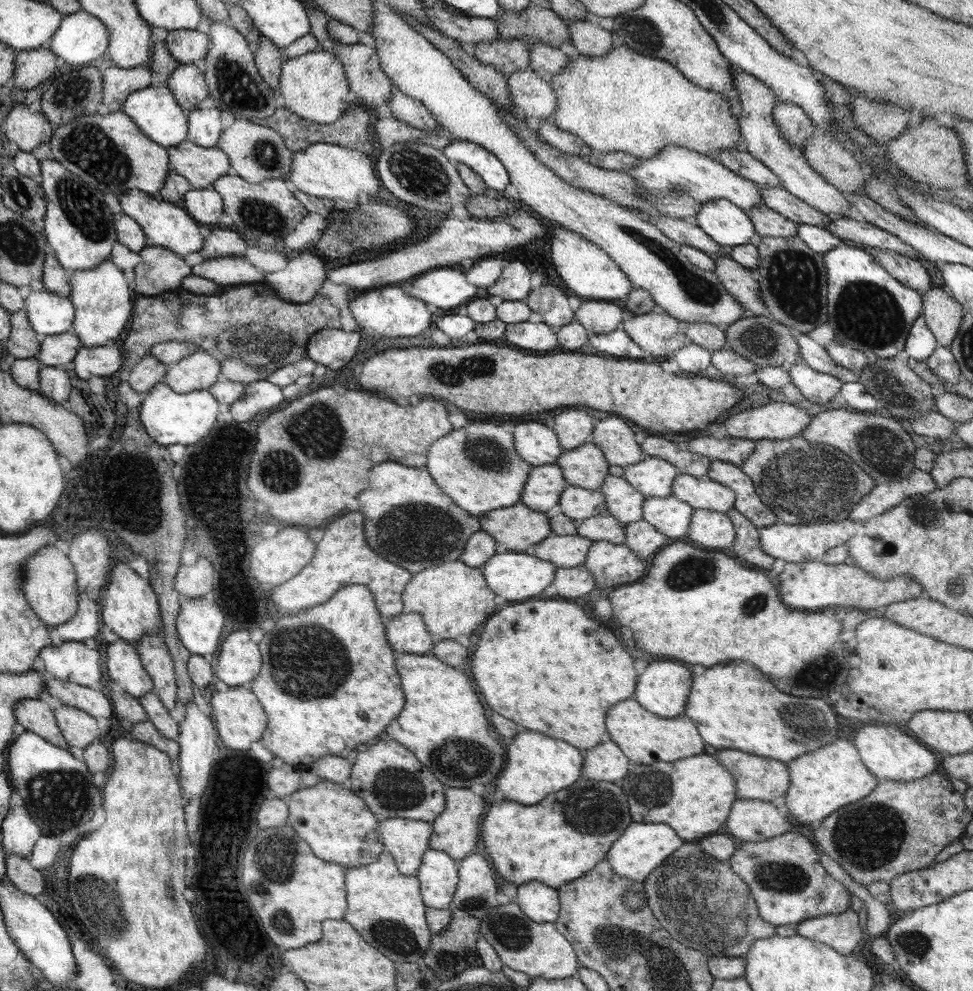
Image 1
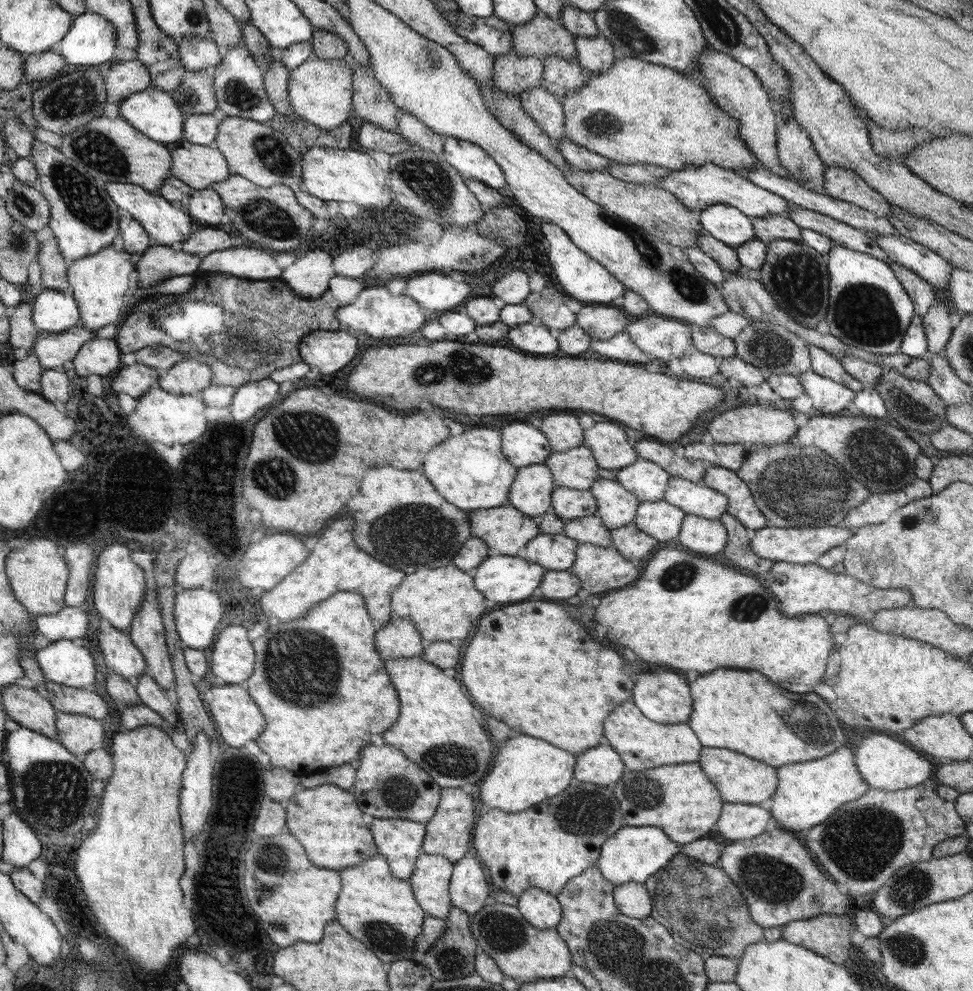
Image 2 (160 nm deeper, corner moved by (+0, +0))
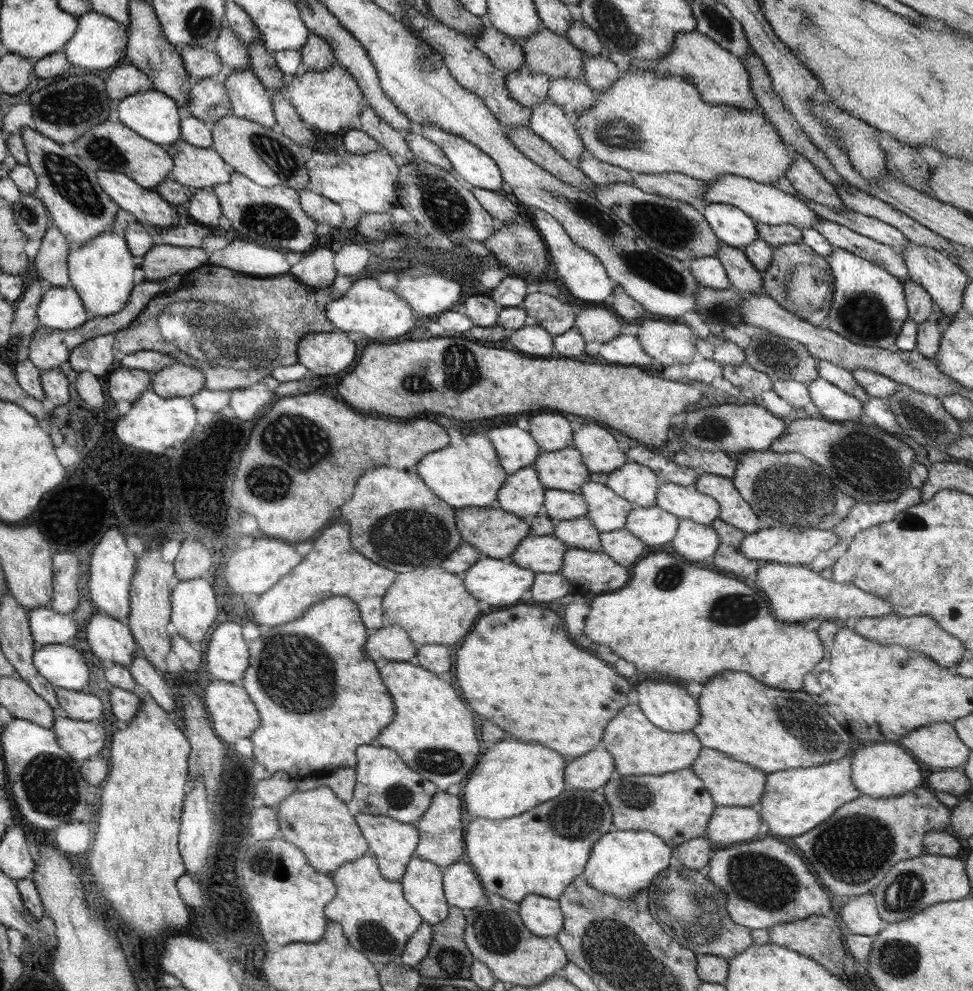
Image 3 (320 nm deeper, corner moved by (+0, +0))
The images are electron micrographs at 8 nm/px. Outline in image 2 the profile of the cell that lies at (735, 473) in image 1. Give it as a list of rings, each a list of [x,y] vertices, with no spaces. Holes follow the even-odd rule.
[[[710,465],[702,484],[727,496],[727,513],[737,518],[746,528],[757,531],[768,526],[768,519],[756,506],[750,487],[733,470]]]

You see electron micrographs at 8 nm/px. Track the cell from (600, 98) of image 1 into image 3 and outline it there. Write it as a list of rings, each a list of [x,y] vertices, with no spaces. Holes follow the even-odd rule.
[[[636,65],[623,70],[623,76],[610,88],[596,92],[597,102],[576,116],[574,122],[588,150],[578,168],[597,186],[620,182],[633,184],[631,171],[640,174],[676,172],[704,182],[714,182],[719,176],[733,174],[772,185],[777,184],[793,165],[787,144],[760,112],[704,102],[698,89],[680,76],[657,76]]]

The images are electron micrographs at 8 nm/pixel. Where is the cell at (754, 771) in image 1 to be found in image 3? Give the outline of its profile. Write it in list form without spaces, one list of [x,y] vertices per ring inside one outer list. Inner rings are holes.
[[[702,747],[700,754],[692,763],[691,769],[711,794],[716,807],[752,807],[762,799],[767,773],[757,768],[752,768],[745,762],[738,762],[718,752],[718,750]]]

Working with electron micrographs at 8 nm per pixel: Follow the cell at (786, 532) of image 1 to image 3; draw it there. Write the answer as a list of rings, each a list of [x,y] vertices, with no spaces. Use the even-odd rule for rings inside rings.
[[[764,527],[758,529],[756,532],[750,534],[745,533],[740,545],[740,552],[746,558],[755,559],[765,562],[778,562],[788,566],[805,565],[808,566],[817,554],[828,551],[841,538],[834,534],[834,531],[825,531],[818,529],[804,529],[804,528],[777,528]]]

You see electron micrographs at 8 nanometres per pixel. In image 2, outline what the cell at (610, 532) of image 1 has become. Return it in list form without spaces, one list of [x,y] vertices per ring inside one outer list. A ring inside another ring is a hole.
[[[598,516],[566,521],[563,534],[582,544],[592,544],[604,548],[612,546],[609,528],[602,524],[602,519]]]

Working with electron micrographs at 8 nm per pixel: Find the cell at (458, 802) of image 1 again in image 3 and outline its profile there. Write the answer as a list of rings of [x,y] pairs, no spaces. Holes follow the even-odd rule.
[[[438,791],[433,804],[426,810],[425,816],[414,823],[421,832],[420,844],[416,855],[442,868],[456,864],[456,858],[465,851],[464,822],[462,822],[462,800],[460,796],[450,796],[446,791]]]

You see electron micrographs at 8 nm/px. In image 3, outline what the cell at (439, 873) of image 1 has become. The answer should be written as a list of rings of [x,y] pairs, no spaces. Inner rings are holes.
[[[415,854],[406,868],[406,874],[400,880],[404,887],[405,899],[410,906],[413,906],[426,922],[434,925],[449,916],[450,904],[445,898],[444,870],[445,868],[438,867]]]

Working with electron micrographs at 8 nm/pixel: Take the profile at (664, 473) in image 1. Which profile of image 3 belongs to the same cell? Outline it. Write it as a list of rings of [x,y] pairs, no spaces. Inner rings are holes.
[[[630,461],[608,473],[605,485],[636,507],[648,508],[655,505],[660,484],[659,475],[653,470]]]

